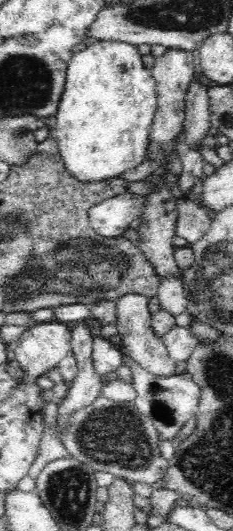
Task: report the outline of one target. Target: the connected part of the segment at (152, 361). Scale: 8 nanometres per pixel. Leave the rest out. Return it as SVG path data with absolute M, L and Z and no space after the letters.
M126 293L116 299L116 327L118 329L122 353L137 362L143 369L159 377L175 375L175 363L166 351L162 337L156 334L151 327L152 314L149 312L149 300L143 294Z

